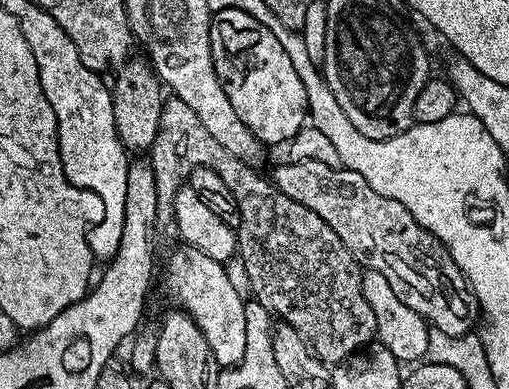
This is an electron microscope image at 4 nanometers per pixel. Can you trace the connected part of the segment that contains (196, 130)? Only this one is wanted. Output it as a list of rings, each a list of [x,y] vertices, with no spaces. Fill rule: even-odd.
[[[170,97],[163,102],[160,129],[156,129],[156,141],[150,146],[148,158],[156,173],[158,208],[154,234],[159,240],[179,238],[178,222],[174,216],[174,202],[178,190],[189,180],[197,167],[212,169],[220,173],[224,185],[228,185],[228,193],[232,193],[238,206],[240,225],[236,228],[237,254],[244,261],[244,269],[248,269],[248,281],[252,281],[252,295],[256,302],[270,310],[271,316],[299,331],[302,338],[309,343],[310,350],[327,365],[345,363],[351,355],[361,352],[367,345],[375,342],[378,333],[376,313],[372,313],[372,305],[368,305],[368,297],[364,297],[363,268],[352,257],[348,245],[344,245],[344,241],[340,241],[340,237],[332,233],[332,225],[316,217],[312,209],[300,205],[300,201],[292,201],[292,197],[280,193],[280,189],[274,186],[267,176],[265,179],[258,169],[228,153],[228,149],[219,145],[212,133],[204,129],[200,117],[196,117],[196,112],[189,105],[184,105],[184,101]]]

